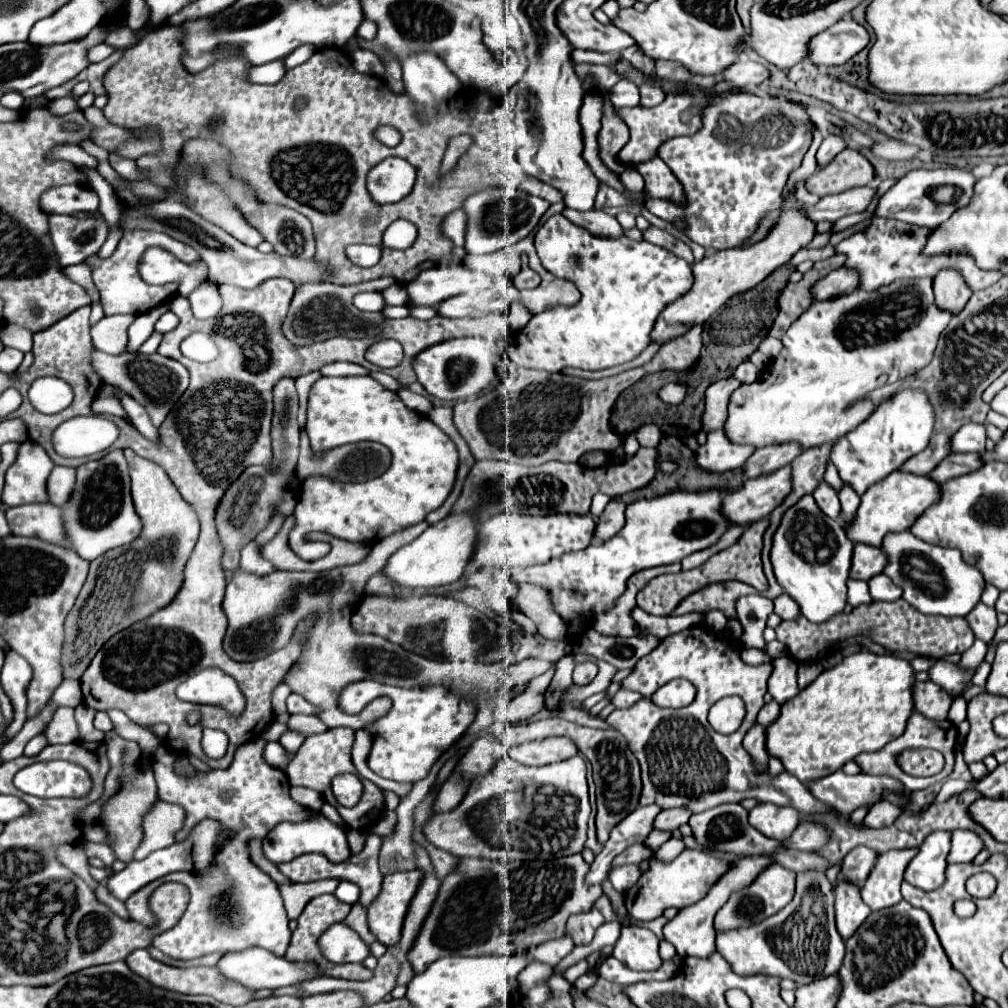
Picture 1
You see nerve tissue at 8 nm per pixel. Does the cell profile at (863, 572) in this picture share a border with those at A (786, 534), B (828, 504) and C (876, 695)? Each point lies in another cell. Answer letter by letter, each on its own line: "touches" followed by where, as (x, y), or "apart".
A: touches (850, 561)
B: apart
C: apart

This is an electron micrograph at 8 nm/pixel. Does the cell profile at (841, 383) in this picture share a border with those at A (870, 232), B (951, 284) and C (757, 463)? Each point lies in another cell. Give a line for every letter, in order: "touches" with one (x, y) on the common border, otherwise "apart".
A: touches (892, 283)
B: touches (935, 302)
C: touches (779, 444)

